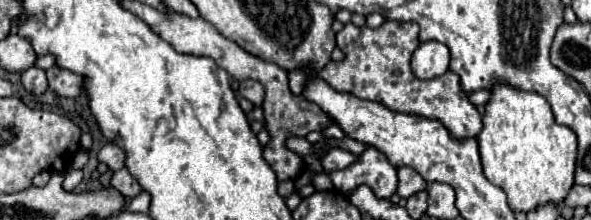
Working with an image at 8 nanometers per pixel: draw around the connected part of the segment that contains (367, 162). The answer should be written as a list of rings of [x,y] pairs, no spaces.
[[[366,148],[356,164],[328,172],[328,176],[344,194],[350,194],[358,184],[368,184],[376,196],[390,198],[398,188],[398,168],[376,148]]]

